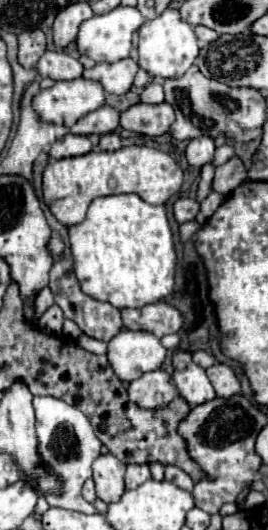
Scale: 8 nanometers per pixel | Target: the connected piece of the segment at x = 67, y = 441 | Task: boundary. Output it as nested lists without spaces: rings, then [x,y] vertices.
[[[35,396],[33,408],[35,408],[35,416],[37,416],[37,438],[39,438],[41,456],[45,458],[45,462],[49,466],[53,466],[57,470],[57,474],[61,474],[61,480],[65,486],[61,496],[45,494],[47,502],[51,506],[77,510],[83,514],[97,514],[95,506],[85,502],[81,496],[83,482],[87,478],[91,478],[91,464],[101,454],[101,440],[95,436],[91,422],[87,420],[85,414],[81,414],[81,410],[77,410],[75,406],[69,406],[67,402],[53,398],[53,396]]]

